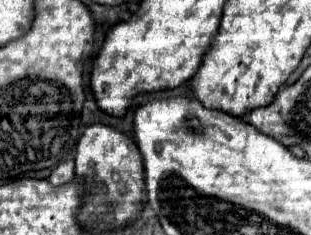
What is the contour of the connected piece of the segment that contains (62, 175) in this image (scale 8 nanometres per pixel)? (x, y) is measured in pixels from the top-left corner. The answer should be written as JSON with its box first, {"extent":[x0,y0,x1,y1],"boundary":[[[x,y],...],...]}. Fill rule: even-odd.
{"extent":[49,160,75,186],"boundary":[[[67,160],[67,162],[63,162],[63,164],[59,164],[53,172],[51,172],[51,176],[49,176],[49,182],[51,184],[55,184],[55,186],[63,186],[63,184],[67,184],[71,178],[75,178],[75,170],[73,170],[73,160]]]}

